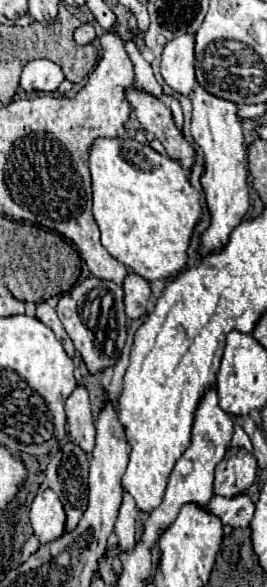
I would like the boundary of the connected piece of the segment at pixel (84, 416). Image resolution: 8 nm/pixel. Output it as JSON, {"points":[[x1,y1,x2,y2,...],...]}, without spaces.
{"points":[[77,386,75,392,65,402,69,436,75,446,79,446,87,456,95,448,95,424,89,410,89,396,85,386]]}

